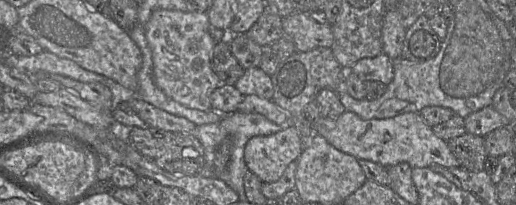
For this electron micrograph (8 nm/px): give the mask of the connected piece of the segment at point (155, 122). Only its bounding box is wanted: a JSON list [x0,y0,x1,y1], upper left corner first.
[128,98,196,134]

